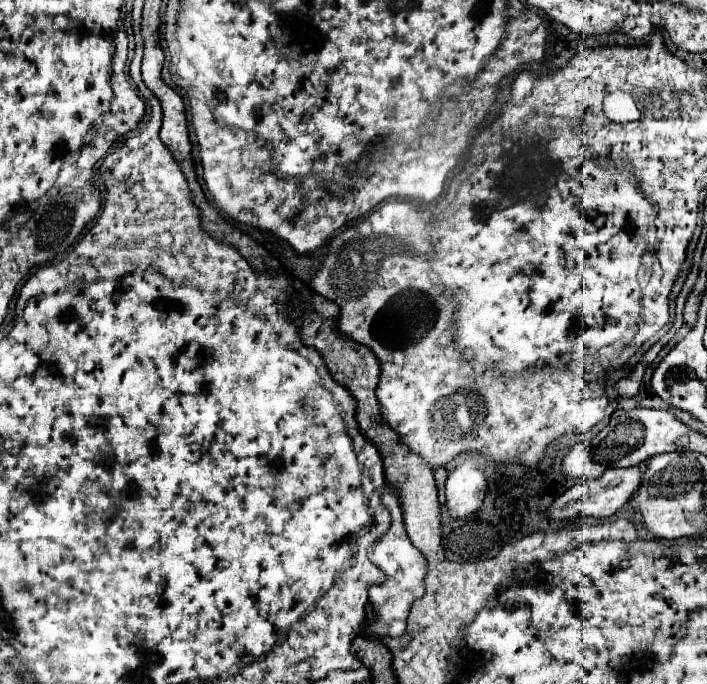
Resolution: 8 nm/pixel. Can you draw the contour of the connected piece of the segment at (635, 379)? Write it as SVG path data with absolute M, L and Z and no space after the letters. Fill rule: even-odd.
M634 368L628 376L620 378L620 380L614 384L616 394L618 394L618 396L622 396L622 398L634 398L634 396L640 392L642 372L644 372L644 368Z

